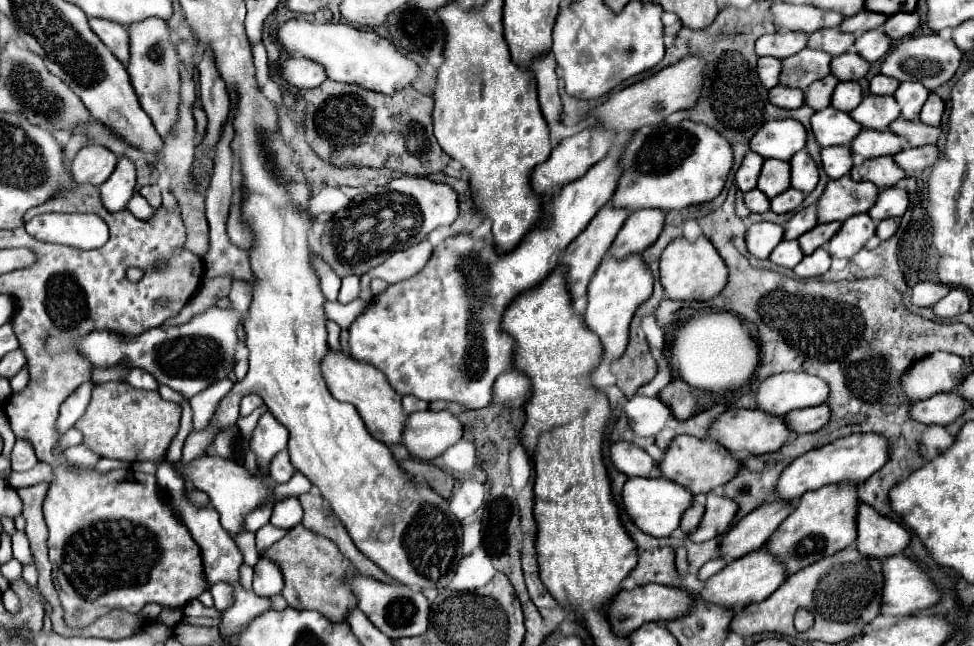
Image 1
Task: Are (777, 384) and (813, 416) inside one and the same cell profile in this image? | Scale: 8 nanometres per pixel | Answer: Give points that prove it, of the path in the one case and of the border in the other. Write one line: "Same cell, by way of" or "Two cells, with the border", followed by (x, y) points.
Two cells, with the border (784, 418), (790, 411), (815, 407), (816, 405), (826, 403)

